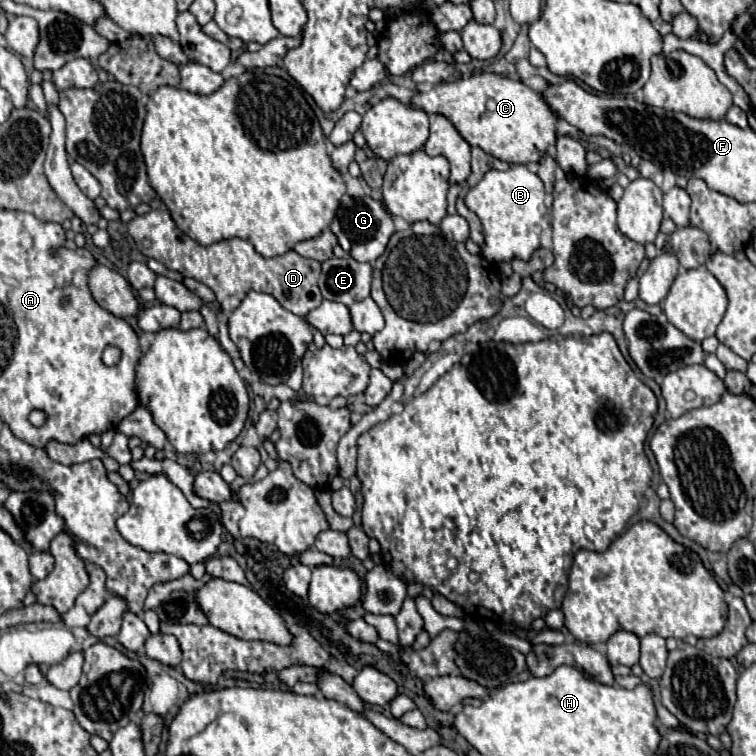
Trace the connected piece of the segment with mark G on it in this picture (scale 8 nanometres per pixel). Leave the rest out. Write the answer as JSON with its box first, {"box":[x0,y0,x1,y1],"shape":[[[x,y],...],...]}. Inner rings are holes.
{"box":[331,197,395,265],"shape":[[[345,197],[335,213],[335,219],[331,221],[331,231],[335,233],[339,243],[341,243],[341,235],[349,241],[349,253],[355,261],[365,261],[373,265],[377,257],[385,251],[389,237],[395,233],[395,225],[381,201],[373,197],[363,197],[363,199]]]}

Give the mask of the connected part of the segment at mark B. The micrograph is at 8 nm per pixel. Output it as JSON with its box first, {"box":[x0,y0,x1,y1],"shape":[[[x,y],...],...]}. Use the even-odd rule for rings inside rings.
{"box":[465,165,551,261],"shape":[[[511,165],[507,171],[487,171],[485,177],[467,191],[465,205],[481,219],[485,237],[481,255],[487,261],[531,259],[531,255],[541,247],[541,233],[551,221],[545,205],[543,181],[525,165]]]}

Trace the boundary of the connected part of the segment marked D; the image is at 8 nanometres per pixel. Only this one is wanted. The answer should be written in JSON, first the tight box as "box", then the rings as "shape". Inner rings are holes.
{"box":[127,209,323,317],"shape":[[[153,209],[147,215],[135,217],[133,221],[127,223],[127,231],[133,237],[137,249],[145,257],[153,257],[159,263],[163,263],[167,269],[179,271],[181,275],[191,277],[207,285],[209,289],[213,289],[217,295],[217,301],[227,313],[237,309],[241,299],[251,289],[273,295],[287,311],[299,317],[305,317],[311,309],[319,307],[323,301],[321,291],[317,287],[321,263],[313,259],[305,259],[295,251],[287,251],[279,257],[265,259],[255,251],[255,247],[249,241],[243,241],[243,239],[227,239],[227,241],[217,241],[209,247],[203,247],[177,229],[167,209]]]}

